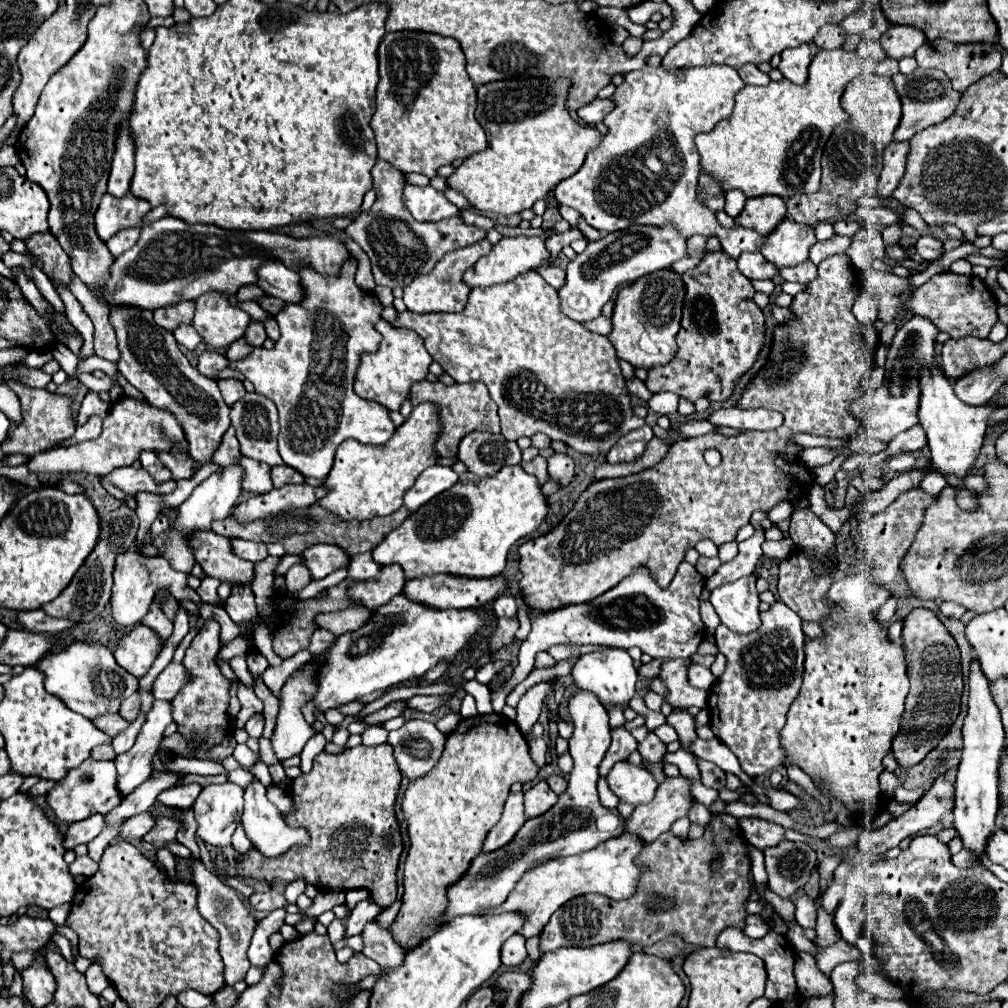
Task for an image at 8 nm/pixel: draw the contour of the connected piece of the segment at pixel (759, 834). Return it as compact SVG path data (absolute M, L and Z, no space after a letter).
M740 818L738 826L740 826L744 838L760 850L784 840L784 828L774 822L766 822L762 818Z

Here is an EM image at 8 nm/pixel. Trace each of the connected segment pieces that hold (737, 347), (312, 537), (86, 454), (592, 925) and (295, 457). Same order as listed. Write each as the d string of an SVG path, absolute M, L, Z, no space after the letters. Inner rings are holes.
M708 252L698 268L682 274L682 280L686 284L686 300L684 300L684 310L682 310L682 328L676 336L678 352L668 364L654 366L648 370L646 388L650 392L670 390L692 402L698 396L708 396L710 402L726 400L732 394L736 380L746 370L750 370L750 366L754 364L754 360L762 348L764 314L752 300L752 296L754 296L752 282L746 276L742 276L742 272L738 272L736 260L726 256L726 252ZM724 384L728 384L728 392L722 392Z
M314 504L310 508L300 508L300 510L294 510L294 512L286 512L282 516L256 520L254 524L234 524L234 520L230 520L230 516L228 516L226 520L218 520L218 524L214 524L214 532L228 536L228 538L234 536L234 538L246 538L246 540L256 540L256 542L266 542L266 544L278 542L278 544L284 546L286 554L300 554L306 548L324 542L324 544L338 544L338 546L346 548L350 552L350 556L354 556L354 554L360 554L360 552L368 552L376 544L380 544L390 530L394 530L398 524L402 524L404 518L406 518L406 510L400 508L392 516L364 520L362 524L354 524L354 520L352 522L334 520L334 516L330 516L330 512L326 512L324 508L318 508Z
M124 396L122 400L112 404L110 414L104 420L104 430L102 430L100 438L86 440L86 442L66 446L66 448L64 446L50 448L46 452L40 452L38 456L32 456L26 462L26 466L34 474L56 474L58 476L58 474L70 474L70 472L74 472L74 474L84 472L84 474L102 476L106 472L112 472L114 468L130 466L132 462L138 460L142 450L170 452L170 448L176 442L180 442L182 448L188 446L182 428L178 426L174 416L170 416L170 412L162 412L160 408L154 408L148 402L136 402L128 396Z
M716 816L712 818L710 830L706 830L702 838L682 840L682 838L676 838L672 832L664 832L652 844L648 844L642 849L636 862L649 868L648 874L642 876L642 888L638 890L638 896L616 902L602 894L584 894L584 896L568 900L552 914L550 922L544 926L540 950L554 952L562 946L586 948L586 946L596 946L596 944L616 942L616 940L626 940L632 946L646 948L670 934L680 934L680 936L684 936L686 942L696 944L696 946L714 946L718 934L724 928L728 928L728 924L744 928L744 918L746 918L744 902L750 896L750 880L748 880L750 858L744 848L744 838L732 834ZM718 854L722 856L722 868L712 872L710 862Z
M346 260L338 274L322 276L310 264L298 268L300 284L304 290L304 298L300 302L288 302L274 316L280 326L280 340L272 350L254 348L246 358L232 362L228 366L242 372L246 380L250 380L258 394L274 400L280 412L280 436L278 436L278 452L284 464L296 468L306 478L324 480L334 464L334 452L346 438L358 438L364 444L386 444L396 426L392 424L388 410L378 402L370 402L360 398L354 392L354 376L360 366L360 356L366 352L376 352L382 336L376 332L374 324L382 318L384 306L380 304L376 294L370 294L356 286L356 260Z

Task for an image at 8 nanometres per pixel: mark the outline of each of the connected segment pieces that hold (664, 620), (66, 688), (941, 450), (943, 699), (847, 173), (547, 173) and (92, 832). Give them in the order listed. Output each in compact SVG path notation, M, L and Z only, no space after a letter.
M682 562L678 574L674 576L672 584L662 590L656 582L648 576L646 570L638 570L634 576L622 580L618 586L610 588L608 592L600 594L598 598L584 602L584 604L568 604L556 610L546 612L530 612L532 630L520 646L518 666L514 676L492 694L494 712L502 712L506 696L512 688L522 682L530 670L534 668L536 652L546 652L552 646L584 646L584 644L600 644L600 646L616 646L616 648L632 648L638 646L644 654L652 658L690 658L700 640L704 638L704 622L700 618L700 594L706 580L698 574L698 570Z
M74 642L64 650L54 652L50 660L42 660L42 664L36 666L46 672L46 690L64 700L70 710L82 714L88 720L104 714L116 714L122 700L138 690L138 678L124 668L118 668L112 652L102 644Z
M932 364L920 372L922 380L922 396L920 396L920 426L926 432L928 448L932 454L932 466L944 476L956 476L966 480L970 474L986 432L988 416L998 408L998 404L984 404L984 406L968 406L964 404L952 388L952 382L942 374L942 370Z
M914 608L904 618L902 644L906 646L906 664L910 678L910 692L906 698L906 710L900 722L900 732L892 740L892 754L902 768L916 766L938 742L946 736L960 712L962 696L962 672L960 650L944 624L928 608Z
M860 74L856 76L844 90L842 96L842 108L848 112L850 120L836 126L830 140L824 146L822 154L822 186L814 194L796 194L786 200L788 204L788 216L798 220L800 224L816 226L818 222L834 222L840 218L846 218L856 212L858 200L868 196L876 190L878 178L882 172L882 152L884 148L894 140L894 132L902 120L902 102L900 96L892 84L890 76L878 76L878 74Z
M498 80L478 88L478 108L476 114L482 116L482 124L488 136L488 148L466 158L454 174L448 178L448 186L464 194L472 208L478 212L494 212L500 216L518 214L520 210L532 208L532 204L560 182L574 176L586 160L588 150L598 146L602 134L596 128L582 128L576 124L566 110L566 80Z
M92 814L86 820L70 824L66 832L66 848L72 850L76 844L88 844L94 840L106 826L106 816L104 814Z

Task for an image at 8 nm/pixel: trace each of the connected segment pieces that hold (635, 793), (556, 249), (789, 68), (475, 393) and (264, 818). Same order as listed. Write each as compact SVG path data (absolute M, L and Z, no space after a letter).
M628 760L614 764L614 768L606 776L610 790L622 800L632 806L648 804L658 788L654 774L648 768L634 766Z
M572 228L572 230L568 230L568 232L562 232L562 234L552 234L552 236L548 236L546 238L546 248L548 248L548 252L550 252L550 258L546 260L546 264L550 266L550 264L554 264L556 260L558 260L558 254L562 252L562 248L564 246L570 246L574 240L578 240L578 238L584 238L584 234L578 230L578 228Z
M802 44L796 48L786 48L782 52L782 62L778 70L784 74L784 78L792 80L794 84L804 84L808 78L808 64L812 60L812 48L810 44Z
M418 382L410 390L410 402L412 406L418 406L422 402L432 402L438 406L438 420L440 420L440 434L434 442L434 452L444 458L452 458L458 452L458 442L462 436L474 430L486 430L492 434L500 432L500 418L498 418L498 406L488 394L488 388L482 382L470 382L470 384L454 384L444 386L442 382Z
M254 776L254 780L244 788L244 814L242 814L242 824L246 836L252 840L252 844L264 854L264 856L280 856L288 848L296 844L308 844L310 842L309 834L305 828L290 828L284 824L280 810L266 798L266 788L260 784L260 780Z

